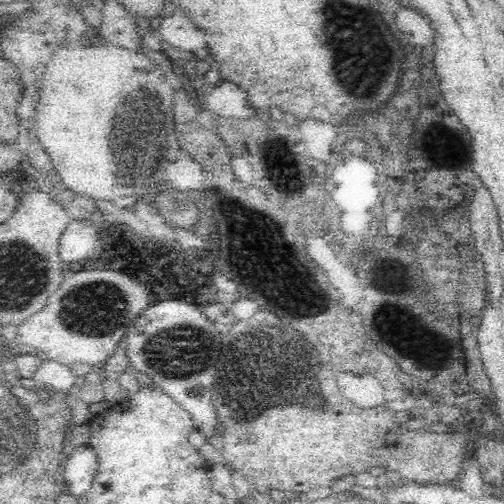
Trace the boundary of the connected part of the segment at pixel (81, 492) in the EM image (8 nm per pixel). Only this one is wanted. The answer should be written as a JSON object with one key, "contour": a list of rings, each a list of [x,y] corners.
{"contour":[[[86,445],[74,447],[64,459],[64,465],[61,480],[63,487],[74,496],[84,496],[90,490],[97,473],[94,451]]]}

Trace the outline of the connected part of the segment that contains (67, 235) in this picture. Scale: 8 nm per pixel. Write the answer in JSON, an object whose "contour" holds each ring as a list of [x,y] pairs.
{"contour":[[[86,218],[72,219],[59,236],[58,254],[62,264],[80,263],[80,260],[94,259],[101,252],[100,240],[94,223]]]}

